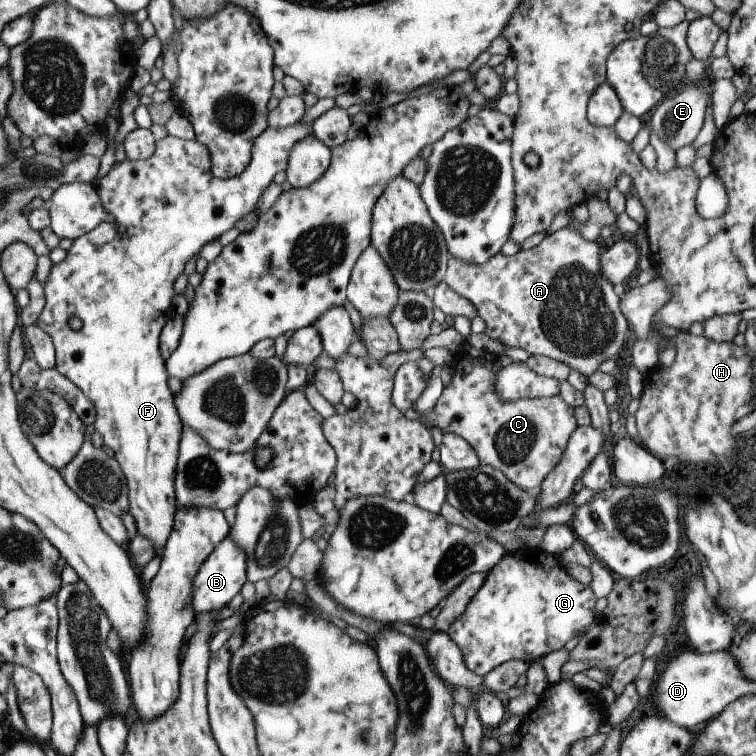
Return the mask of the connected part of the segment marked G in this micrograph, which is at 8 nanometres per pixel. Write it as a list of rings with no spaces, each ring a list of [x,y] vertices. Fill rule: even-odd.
[[[533,547],[531,549],[522,548],[519,551],[515,551],[514,553],[506,553],[489,572],[486,573],[486,578],[481,587],[471,596],[471,600],[467,602],[467,606],[465,606],[465,610],[451,622],[451,626],[447,628],[445,634],[449,636],[449,639],[452,642],[455,642],[457,648],[461,652],[463,663],[465,667],[470,672],[473,672],[477,676],[486,676],[493,668],[504,664],[505,662],[511,660],[521,660],[529,665],[531,662],[536,662],[538,659],[540,660],[542,657],[545,657],[547,654],[551,652],[562,650],[567,641],[572,639],[574,636],[578,636],[581,633],[585,632],[589,626],[591,626],[592,622],[595,620],[594,614],[594,606],[596,603],[595,594],[591,591],[591,588],[588,585],[579,583],[577,580],[571,578],[565,570],[563,570],[562,566],[559,566],[560,559],[555,558],[553,556],[549,556],[549,554],[545,554],[542,550],[539,550],[537,547]]]

